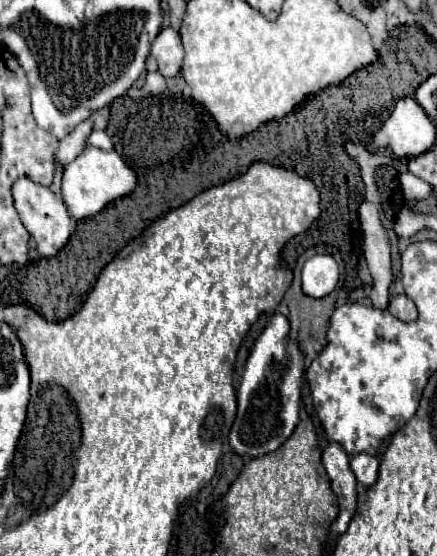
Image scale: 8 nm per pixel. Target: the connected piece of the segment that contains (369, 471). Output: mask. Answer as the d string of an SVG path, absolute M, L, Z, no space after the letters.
M359 453L355 457L351 457L351 469L357 477L359 483L363 483L365 487L373 485L377 479L377 469L379 469L379 461L367 453Z

